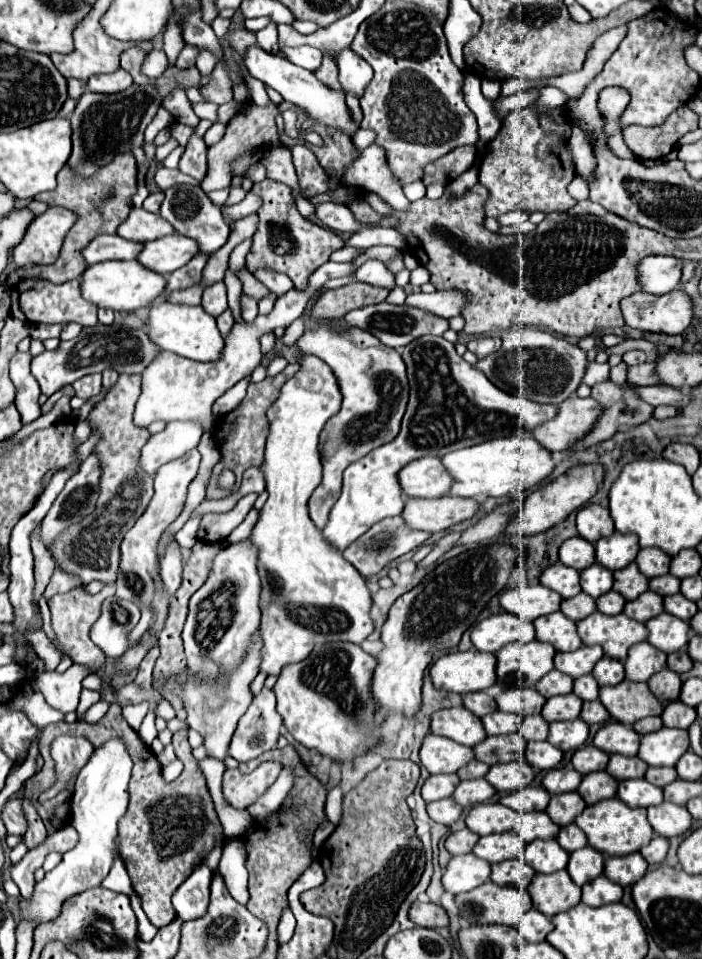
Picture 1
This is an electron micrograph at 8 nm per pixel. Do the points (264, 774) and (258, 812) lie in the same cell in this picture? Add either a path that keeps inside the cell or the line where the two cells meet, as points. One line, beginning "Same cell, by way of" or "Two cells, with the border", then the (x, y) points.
Two cells, with the border (248, 808), (254, 805), (257, 799), (264, 795), (264, 792), (275, 783), (281, 774), (282, 768)

